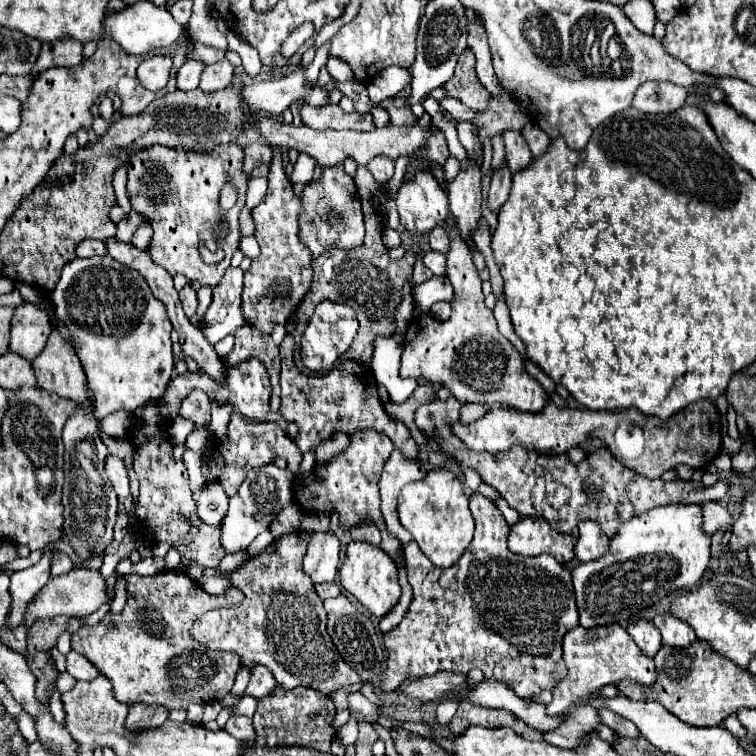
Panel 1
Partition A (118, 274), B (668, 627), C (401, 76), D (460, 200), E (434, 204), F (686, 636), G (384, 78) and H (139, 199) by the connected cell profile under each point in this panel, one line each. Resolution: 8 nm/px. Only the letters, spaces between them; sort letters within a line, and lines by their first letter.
A
B F
C G
D
E
H

